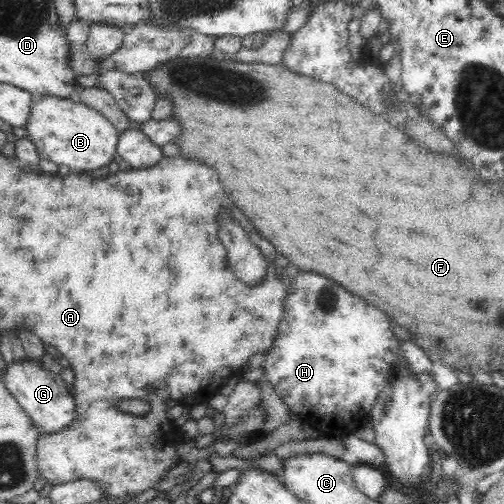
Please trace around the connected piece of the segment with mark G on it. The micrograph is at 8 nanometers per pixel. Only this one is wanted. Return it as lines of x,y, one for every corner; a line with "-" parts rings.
29,359
20,360
20,362
6,362
4,370
2,370
3,381
6,390
18,401
20,408
32,419
32,423
36,425
41,432
50,434
52,432
60,432
68,426
68,422
72,422
74,418
74,397
70,394
70,387
67,385
58,373
53,373
41,367
40,362

